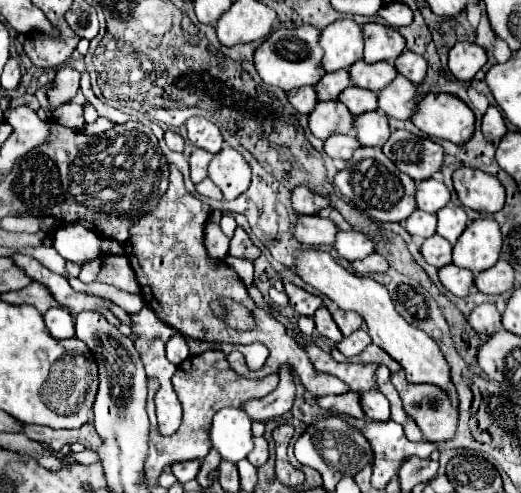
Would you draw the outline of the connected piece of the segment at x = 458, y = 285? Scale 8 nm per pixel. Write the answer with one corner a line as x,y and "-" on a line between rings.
446,265
438,271
442,285
454,293
456,297
468,297
470,289
474,287
474,273
468,269
460,269
456,265

